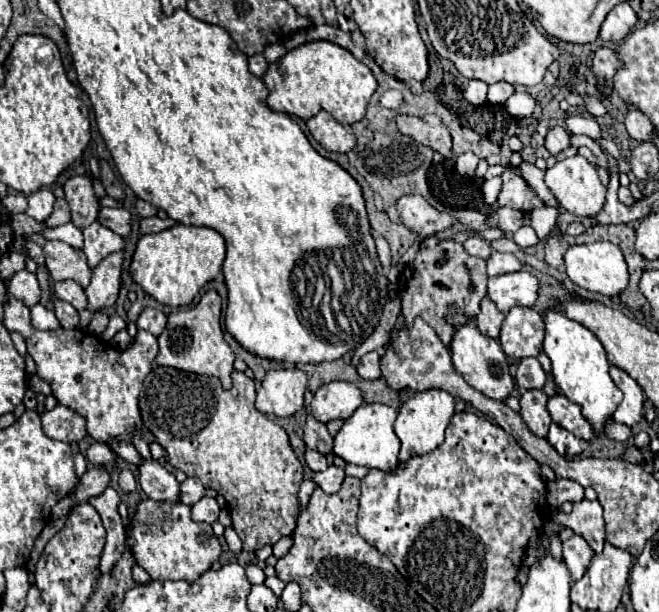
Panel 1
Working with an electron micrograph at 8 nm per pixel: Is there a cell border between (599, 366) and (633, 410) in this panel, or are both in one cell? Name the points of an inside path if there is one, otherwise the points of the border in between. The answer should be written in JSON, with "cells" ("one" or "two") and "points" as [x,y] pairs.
{"cells":"two","points":[[610,365],[611,378],[621,389],[624,396],[623,401],[617,406],[612,419]]}

